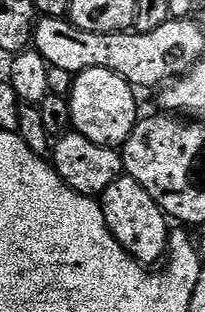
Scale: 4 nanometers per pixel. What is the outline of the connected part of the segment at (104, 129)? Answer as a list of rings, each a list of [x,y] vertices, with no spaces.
[[[86,69],[75,75],[68,95],[73,129],[98,145],[121,147],[140,118],[134,94],[128,81],[109,69]]]

